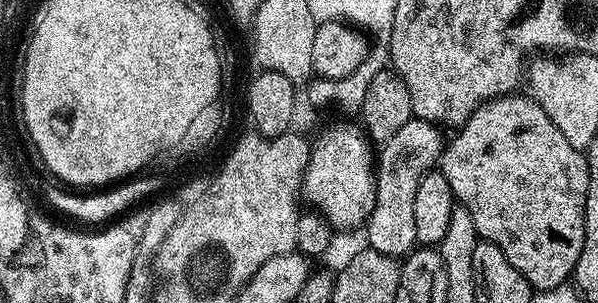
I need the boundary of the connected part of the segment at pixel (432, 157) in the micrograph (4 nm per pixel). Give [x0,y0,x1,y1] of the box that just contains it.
[364,117,444,256]

